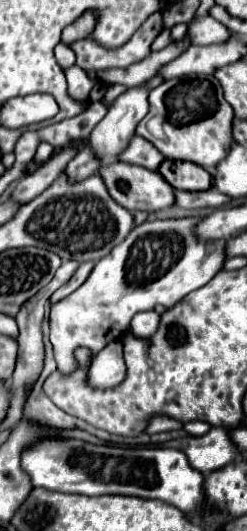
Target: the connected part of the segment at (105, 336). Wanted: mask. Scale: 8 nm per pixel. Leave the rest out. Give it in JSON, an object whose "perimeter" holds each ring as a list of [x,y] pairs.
{"perimeter":[[[200,219],[144,221],[134,227],[110,255],[96,263],[90,277],[72,295],[52,305],[50,343],[62,375],[70,375],[78,369],[74,357],[76,347],[88,347],[94,359],[110,341],[124,335],[136,313],[150,311],[154,305],[174,307],[222,269],[222,241],[218,241],[218,245],[198,245],[198,241],[190,237],[190,225],[194,225],[194,221]]]}

